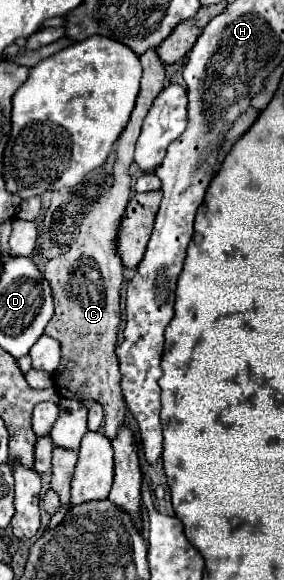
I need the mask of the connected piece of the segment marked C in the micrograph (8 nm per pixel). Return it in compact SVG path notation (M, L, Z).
M155 50L145 52L145 56L141 56L141 66L143 76L137 104L131 112L127 128L117 140L115 184L103 198L97 200L89 216L83 220L81 232L71 250L63 256L49 260L43 270L43 278L51 286L55 304L55 314L49 320L45 334L61 344L61 364L53 372L53 384L63 398L93 398L95 402L99 402L105 412L107 438L113 438L117 434L117 428L123 424L125 418L125 402L119 386L121 372L115 356L117 328L121 320L119 290L123 282L123 266L115 250L117 222L121 222L121 212L127 208L127 202L131 198L131 178L127 170L133 162L133 150L141 132L143 118L147 116L153 100L161 92L165 80L165 66L157 58Z

